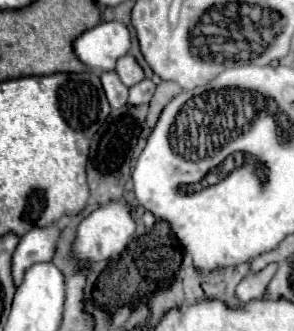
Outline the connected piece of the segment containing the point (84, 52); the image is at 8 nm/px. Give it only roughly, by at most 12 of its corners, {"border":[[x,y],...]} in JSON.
{"border":[[101,22],[73,42],[89,70],[111,72],[131,46],[121,22]]}

